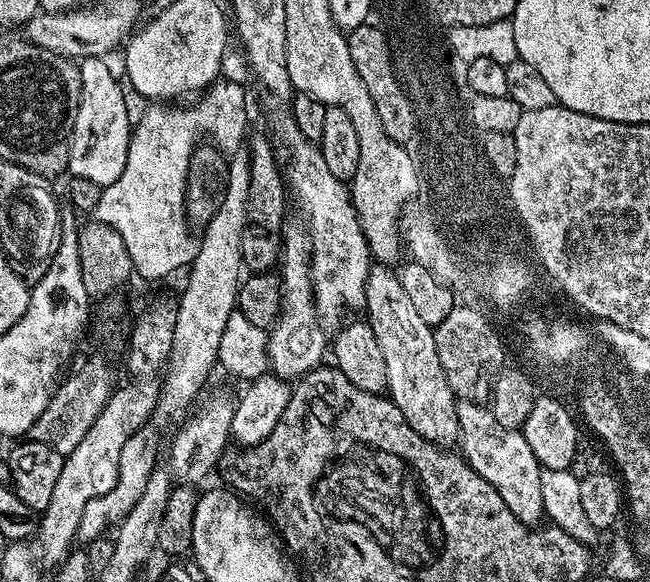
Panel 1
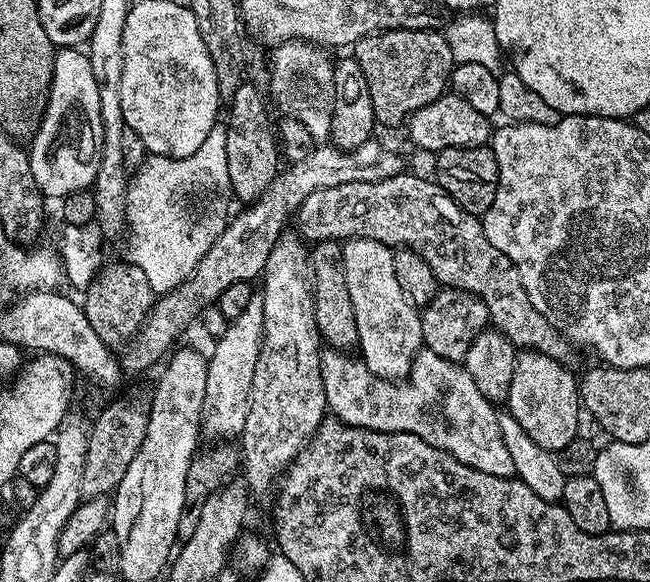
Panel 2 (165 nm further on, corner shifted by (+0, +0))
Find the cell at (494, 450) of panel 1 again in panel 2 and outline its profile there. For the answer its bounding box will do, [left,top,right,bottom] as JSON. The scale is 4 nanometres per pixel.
[320,350,516,476]

